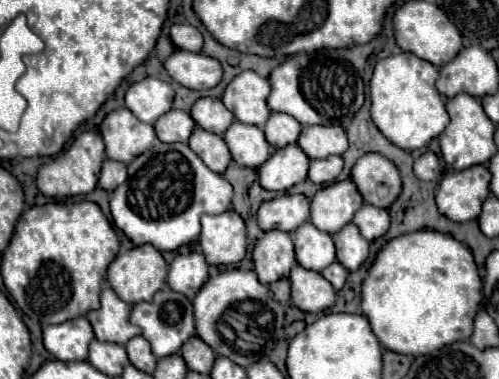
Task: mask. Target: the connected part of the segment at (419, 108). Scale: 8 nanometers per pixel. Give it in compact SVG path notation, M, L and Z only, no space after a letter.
M399 53L381 59L371 77L371 117L375 125L391 143L403 147L405 151L415 151L425 147L433 137L439 137L449 123L449 113L445 109L445 99L437 91L435 81L439 71L433 63L419 59L415 53Z

